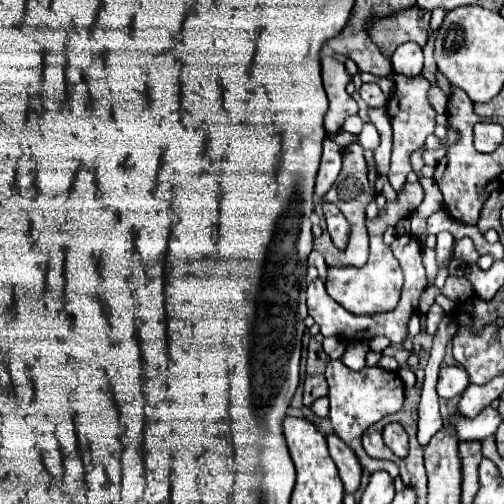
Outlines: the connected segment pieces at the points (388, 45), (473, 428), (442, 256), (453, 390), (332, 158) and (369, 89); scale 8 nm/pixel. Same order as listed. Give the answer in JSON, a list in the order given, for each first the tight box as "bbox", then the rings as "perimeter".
[{"bbox":[369,6,431,58],"perimeter":[[[411,6],[407,10],[395,12],[387,18],[375,18],[369,22],[371,40],[383,50],[387,58],[395,52],[395,48],[403,42],[417,42],[419,46],[427,44],[429,38],[429,22],[431,12],[419,10],[419,6]]]},{"bbox":[449,406,503,442],"perimeter":[[[487,406],[477,418],[461,418],[461,414],[455,414],[449,418],[449,422],[455,426],[457,436],[461,442],[467,440],[485,440],[487,436],[493,436],[497,426],[503,422],[503,416],[491,406]]]},{"bbox":[435,231,455,270],"perimeter":[[[443,231],[437,235],[435,252],[438,270],[443,268],[443,260],[453,257],[455,241],[453,235],[447,231]]]},{"bbox":[437,366,469,398],"perimeter":[[[441,366],[439,370],[439,382],[437,382],[437,394],[441,398],[455,398],[465,392],[469,386],[469,378],[463,368],[459,366]]]},{"bbox":[315,138,341,198],"perimeter":[[[325,138],[321,166],[319,166],[319,174],[317,174],[317,182],[315,182],[315,194],[319,198],[323,198],[327,194],[327,190],[333,186],[339,170],[341,170],[341,148],[335,142]]]},{"bbox":[359,84,387,108],"perimeter":[[[363,84],[361,88],[359,88],[359,94],[361,94],[361,98],[367,102],[367,106],[369,108],[383,108],[385,106],[385,102],[387,102],[387,96],[381,92],[381,88],[377,86],[377,84]]]}]

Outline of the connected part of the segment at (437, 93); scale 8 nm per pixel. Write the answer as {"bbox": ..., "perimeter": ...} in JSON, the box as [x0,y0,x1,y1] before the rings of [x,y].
{"bbox":[429,86,447,114],"perimeter":[[[431,86],[429,102],[431,102],[431,106],[433,106],[433,110],[437,114],[443,114],[445,112],[445,104],[447,104],[447,96],[443,94],[443,90],[439,86]]]}

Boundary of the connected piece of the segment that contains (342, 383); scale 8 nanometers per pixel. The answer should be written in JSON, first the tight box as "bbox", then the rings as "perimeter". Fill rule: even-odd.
{"bbox":[327,360,405,478],"perimeter":[[[331,360],[327,364],[327,382],[329,382],[329,400],[331,400],[331,412],[329,412],[329,420],[333,424],[335,434],[357,454],[359,464],[363,470],[367,470],[369,474],[377,472],[377,470],[387,470],[391,476],[397,478],[399,468],[393,462],[387,460],[373,460],[365,454],[363,446],[361,446],[361,434],[375,422],[379,422],[383,416],[387,414],[395,414],[397,410],[401,410],[403,406],[403,392],[405,386],[401,382],[401,378],[397,372],[387,372],[379,366],[365,366],[359,372],[349,370],[341,360]]]}

